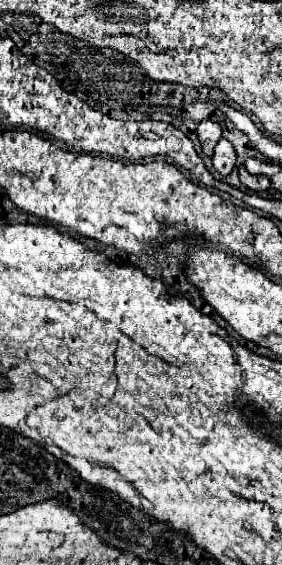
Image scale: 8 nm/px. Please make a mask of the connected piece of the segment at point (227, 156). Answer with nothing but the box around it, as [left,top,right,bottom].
[212,139,236,177]

